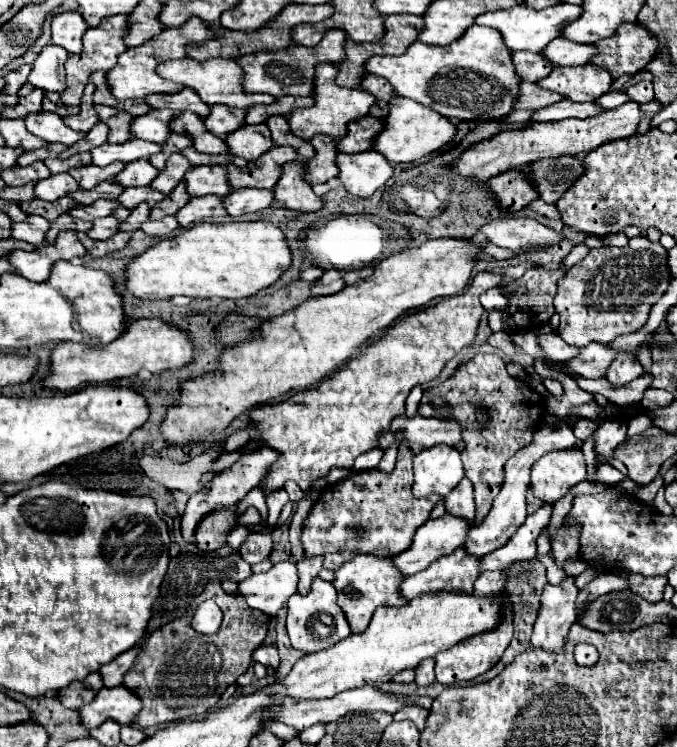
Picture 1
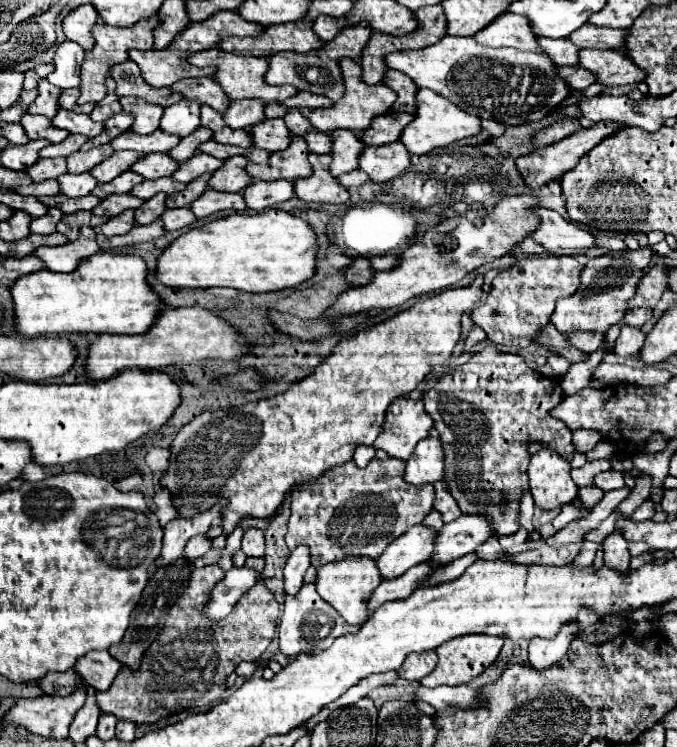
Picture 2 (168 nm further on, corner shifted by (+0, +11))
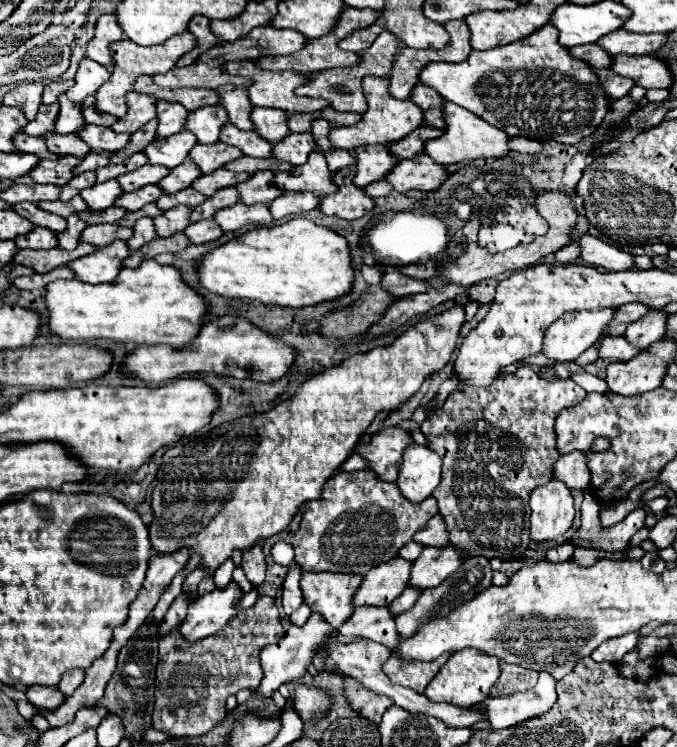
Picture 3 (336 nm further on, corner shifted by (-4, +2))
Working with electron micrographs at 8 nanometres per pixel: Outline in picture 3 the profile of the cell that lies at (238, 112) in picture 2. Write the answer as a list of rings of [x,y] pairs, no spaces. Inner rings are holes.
[[[254,108],[250,114],[250,120],[254,124],[254,130],[268,142],[276,144],[280,138],[288,134],[286,126],[286,112],[284,110],[274,110],[274,108]]]

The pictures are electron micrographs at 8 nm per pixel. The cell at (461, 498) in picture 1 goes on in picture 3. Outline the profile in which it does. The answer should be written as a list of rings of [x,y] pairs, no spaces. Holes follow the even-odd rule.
[[[436,514],[418,534],[416,534],[416,542],[422,542],[424,546],[446,546],[448,544],[448,528],[444,524],[444,518],[440,518],[442,514]]]

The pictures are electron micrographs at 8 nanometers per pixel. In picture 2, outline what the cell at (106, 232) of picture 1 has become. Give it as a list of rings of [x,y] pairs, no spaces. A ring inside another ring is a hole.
[[[128,209],[128,211],[124,211],[122,215],[112,217],[108,223],[104,223],[104,225],[100,227],[100,231],[102,231],[106,237],[114,237],[114,235],[124,235],[124,233],[128,233],[134,225],[136,225],[136,221],[134,221],[134,209]]]

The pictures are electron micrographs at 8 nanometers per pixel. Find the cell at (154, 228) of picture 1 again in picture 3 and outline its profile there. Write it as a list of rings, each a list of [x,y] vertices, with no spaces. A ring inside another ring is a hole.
[[[200,220],[200,222],[194,222],[190,224],[184,234],[188,236],[188,240],[192,244],[204,244],[204,242],[212,242],[216,238],[222,236],[222,230],[216,228],[216,222],[214,220]]]

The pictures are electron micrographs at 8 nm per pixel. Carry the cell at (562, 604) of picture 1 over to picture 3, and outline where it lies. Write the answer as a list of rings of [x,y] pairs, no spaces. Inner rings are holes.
[[[540,670],[538,682],[534,688],[522,692],[522,694],[510,694],[502,698],[488,696],[484,702],[472,706],[480,708],[486,722],[492,728],[508,728],[516,722],[524,722],[524,718],[532,718],[536,714],[542,714],[552,708],[556,702],[556,690],[554,690],[554,676],[550,672]]]

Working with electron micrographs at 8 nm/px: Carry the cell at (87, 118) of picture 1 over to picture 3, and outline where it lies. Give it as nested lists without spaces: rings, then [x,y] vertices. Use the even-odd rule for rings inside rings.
[[[128,92],[126,94],[126,104],[128,104],[128,112],[126,112],[124,118],[120,118],[112,124],[114,132],[132,134],[156,116],[156,108],[154,108],[156,98],[148,98],[148,96],[136,94],[136,92]]]

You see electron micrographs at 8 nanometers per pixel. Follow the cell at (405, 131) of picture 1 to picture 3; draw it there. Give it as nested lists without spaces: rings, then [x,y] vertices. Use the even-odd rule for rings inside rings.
[[[444,102],[442,116],[446,122],[442,136],[424,142],[424,154],[428,154],[434,162],[446,166],[446,164],[456,164],[456,162],[470,162],[476,158],[490,158],[490,156],[500,158],[510,150],[508,148],[510,136],[506,132],[488,124],[480,116],[464,110],[462,106],[456,106],[454,102]]]

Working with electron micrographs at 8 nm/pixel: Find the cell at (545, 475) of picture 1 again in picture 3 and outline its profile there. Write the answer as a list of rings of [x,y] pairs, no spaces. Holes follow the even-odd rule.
[[[556,478],[532,490],[530,508],[530,538],[536,542],[554,540],[572,526],[574,498],[568,486]]]

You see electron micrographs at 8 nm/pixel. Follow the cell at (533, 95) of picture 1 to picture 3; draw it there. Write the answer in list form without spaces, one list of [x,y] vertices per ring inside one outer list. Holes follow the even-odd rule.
[[[594,70],[598,76],[598,82],[608,98],[622,98],[628,94],[628,90],[634,86],[634,82],[628,82],[626,78],[620,78],[618,74],[612,74],[608,70]]]

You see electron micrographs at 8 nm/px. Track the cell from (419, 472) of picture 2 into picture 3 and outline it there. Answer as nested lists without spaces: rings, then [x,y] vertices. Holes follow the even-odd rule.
[[[410,446],[404,452],[404,462],[398,474],[398,486],[410,502],[422,502],[440,484],[442,460],[426,446]]]

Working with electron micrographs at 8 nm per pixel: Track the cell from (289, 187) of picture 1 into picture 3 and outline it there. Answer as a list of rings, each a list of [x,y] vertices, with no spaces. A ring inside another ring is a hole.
[[[348,166],[348,168],[334,172],[332,180],[338,186],[338,190],[334,194],[320,196],[318,208],[322,214],[354,220],[354,218],[360,218],[374,208],[372,198],[368,198],[360,188],[350,184],[350,174],[354,174],[354,172],[356,172],[354,166]]]

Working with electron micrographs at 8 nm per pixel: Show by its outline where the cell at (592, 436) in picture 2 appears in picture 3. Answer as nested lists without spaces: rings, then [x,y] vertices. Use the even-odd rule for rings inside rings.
[[[572,450],[558,458],[554,476],[562,480],[570,490],[586,490],[590,486],[590,470],[588,470],[588,454],[580,450]]]

